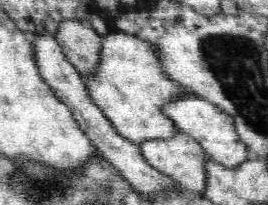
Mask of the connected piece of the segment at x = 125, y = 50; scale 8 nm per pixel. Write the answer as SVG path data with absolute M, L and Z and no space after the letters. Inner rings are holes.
M112 30L101 45L101 63L95 73L82 77L87 82L89 96L111 120L121 136L135 143L151 139L173 137L179 129L171 118L163 114L167 103L179 101L186 95L183 85L171 80L159 62L159 54L151 42Z

